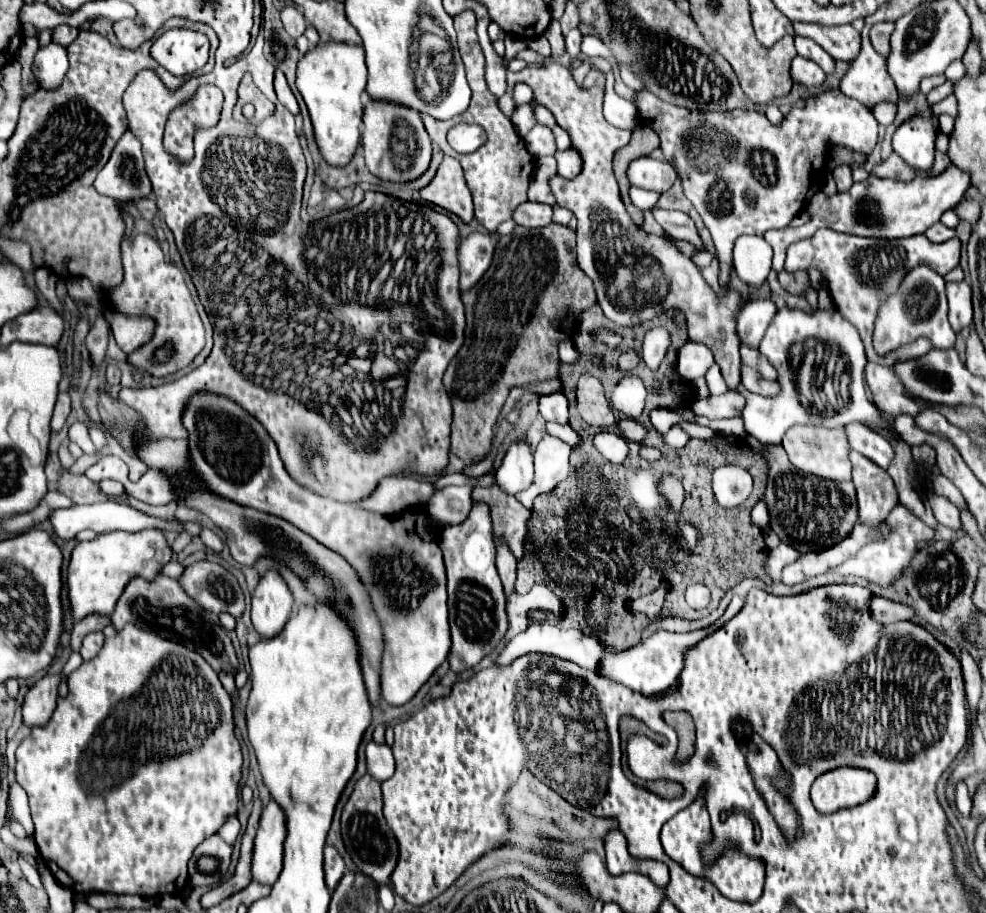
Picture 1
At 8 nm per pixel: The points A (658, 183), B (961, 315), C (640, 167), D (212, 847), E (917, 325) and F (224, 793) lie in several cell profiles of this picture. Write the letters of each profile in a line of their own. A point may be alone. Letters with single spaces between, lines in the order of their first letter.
A C
B
D
E
F

